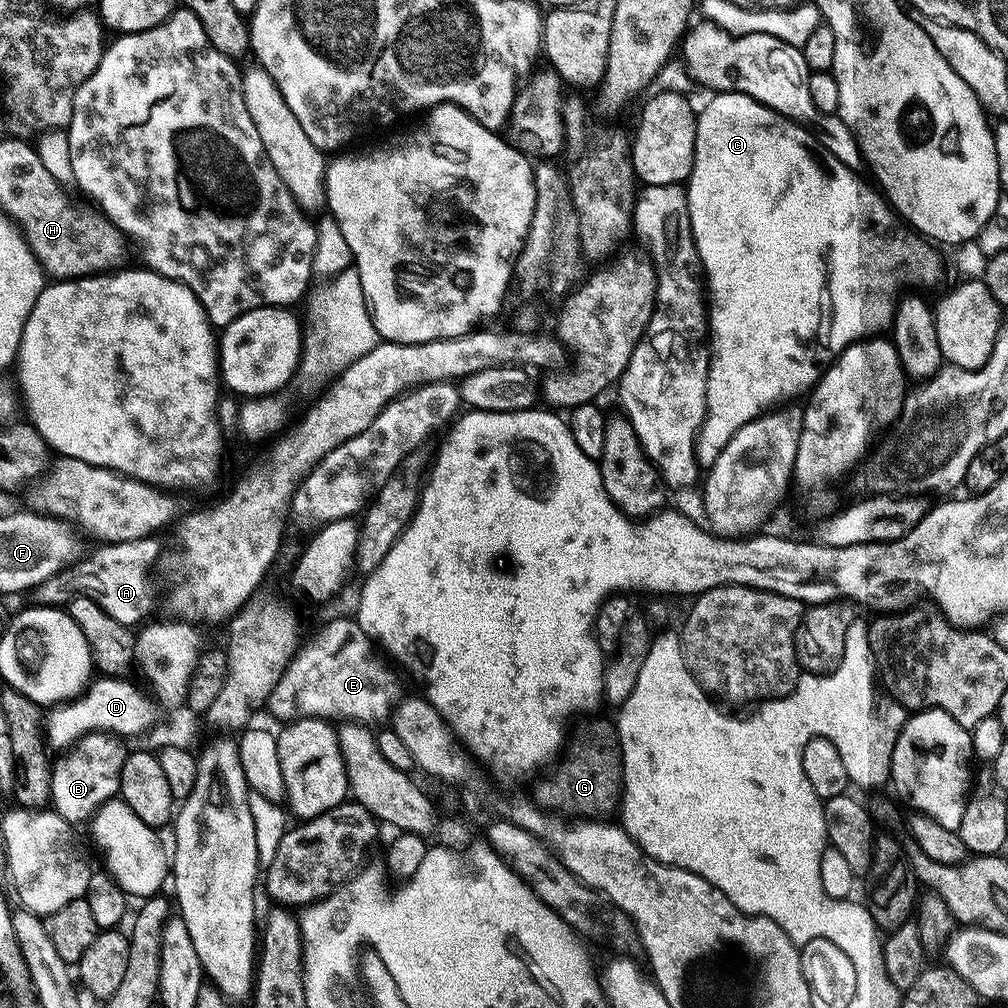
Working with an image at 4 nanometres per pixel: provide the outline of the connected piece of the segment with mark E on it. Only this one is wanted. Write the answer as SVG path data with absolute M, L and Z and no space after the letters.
M332 619L336 620L330 621L317 634L316 641L304 653L301 651L282 678L278 678L278 686L274 686L267 702L267 711L272 711L273 718L279 722L341 716L341 721L361 726L373 726L383 720L385 723L402 699L401 673L383 655L376 656L377 645L355 619Z

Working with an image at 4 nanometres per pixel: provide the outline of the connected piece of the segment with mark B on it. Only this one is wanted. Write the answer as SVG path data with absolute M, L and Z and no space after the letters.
M90 732L82 739L71 745L70 751L62 760L54 764L52 768L52 794L50 797L51 807L62 819L69 824L79 825L79 820L87 821L95 816L96 811L108 800L113 799L120 791L120 771L124 765L126 755L125 741L115 734L106 732Z

